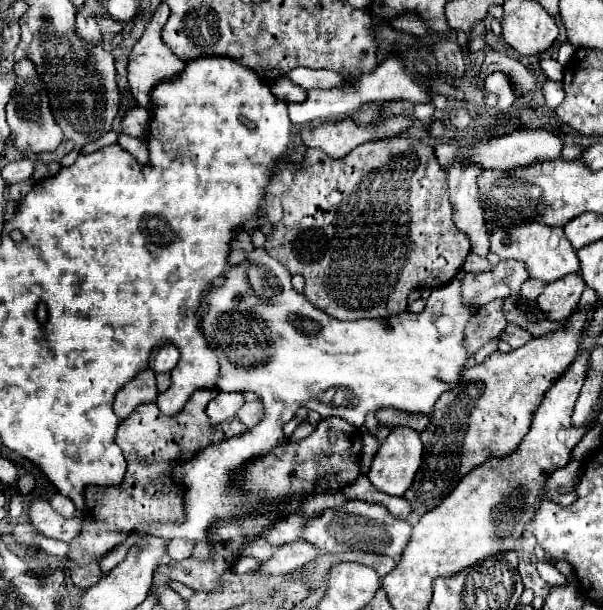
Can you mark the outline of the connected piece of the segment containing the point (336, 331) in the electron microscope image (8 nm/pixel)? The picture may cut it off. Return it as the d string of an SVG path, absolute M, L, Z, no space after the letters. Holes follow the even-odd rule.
M256 248L246 262L228 270L224 278L226 282L222 286L210 290L208 312L202 316L204 336L220 360L220 378L216 386L220 390L256 392L264 404L264 416L244 434L228 438L224 444L210 444L204 448L204 452L192 456L188 464L180 464L180 468L176 468L176 480L184 484L184 524L146 524L142 530L136 530L136 534L144 532L164 540L190 538L200 542L216 520L244 514L244 510L234 508L234 504L242 502L242 496L230 486L230 474L234 474L254 456L260 456L288 440L289 437L282 432L282 424L286 424L298 408L316 408L322 418L338 416L354 426L364 424L366 412L376 412L382 408L430 416L436 400L460 384L460 376L466 368L468 352L464 348L464 328L476 314L476 306L462 300L458 278L452 278L444 288L432 290L428 304L420 314L406 310L402 314L390 316L388 320L356 322L336 320L312 306L302 294L294 292L290 284L290 272L272 256L268 256L264 248ZM326 390L334 392L334 400L328 404L320 400L320 394Z

